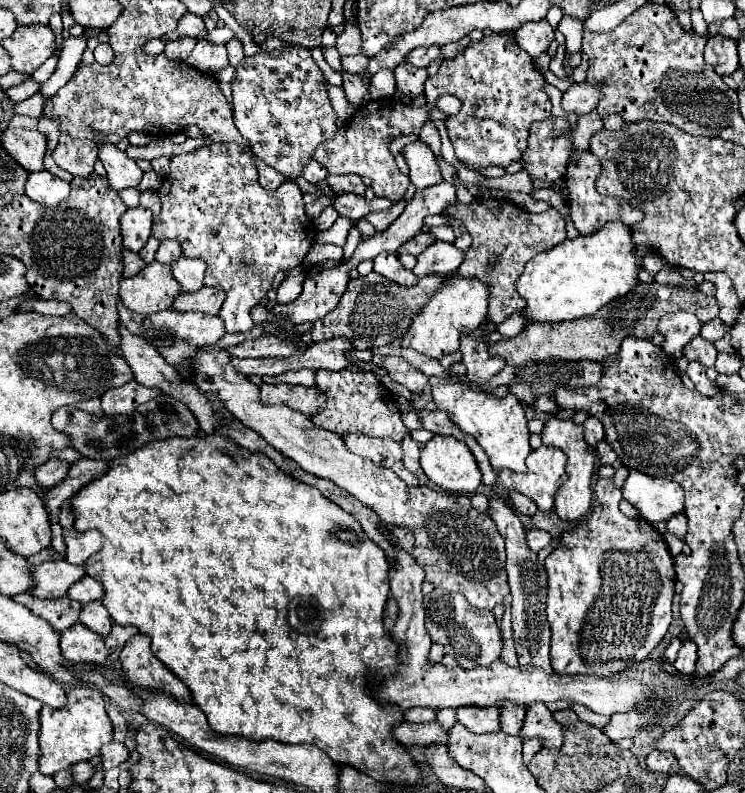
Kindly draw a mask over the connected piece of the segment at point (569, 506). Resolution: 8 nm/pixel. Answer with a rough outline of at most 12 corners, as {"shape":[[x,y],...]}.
{"shape":[[549,419],[543,443],[567,455],[569,479],[555,495],[561,521],[591,507],[597,451],[571,419]]}

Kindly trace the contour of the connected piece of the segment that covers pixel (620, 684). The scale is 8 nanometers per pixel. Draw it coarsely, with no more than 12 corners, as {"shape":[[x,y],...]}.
{"shape":[[395,551],[399,671],[375,691],[403,711],[565,699],[611,717],[653,695],[629,677],[429,663],[425,571]]}

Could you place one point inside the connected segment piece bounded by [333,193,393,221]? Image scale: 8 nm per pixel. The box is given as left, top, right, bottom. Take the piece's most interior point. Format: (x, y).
(354, 206)

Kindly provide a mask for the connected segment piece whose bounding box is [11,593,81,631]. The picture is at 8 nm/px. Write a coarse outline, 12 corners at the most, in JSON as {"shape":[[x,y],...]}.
{"shape":[[31,593],[11,599],[65,631],[79,621],[81,603],[69,597],[35,599]]}

